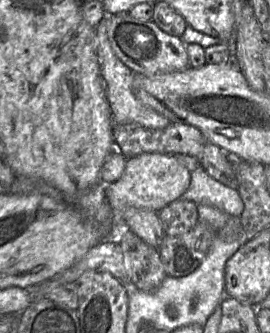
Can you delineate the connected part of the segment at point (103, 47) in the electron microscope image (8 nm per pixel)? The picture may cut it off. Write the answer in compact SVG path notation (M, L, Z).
M105 17L95 27L96 52L100 64L106 99L109 103L115 125L135 123L148 129L163 129L170 120L142 104L134 95L132 84L135 72L126 66L113 52L106 30Z

